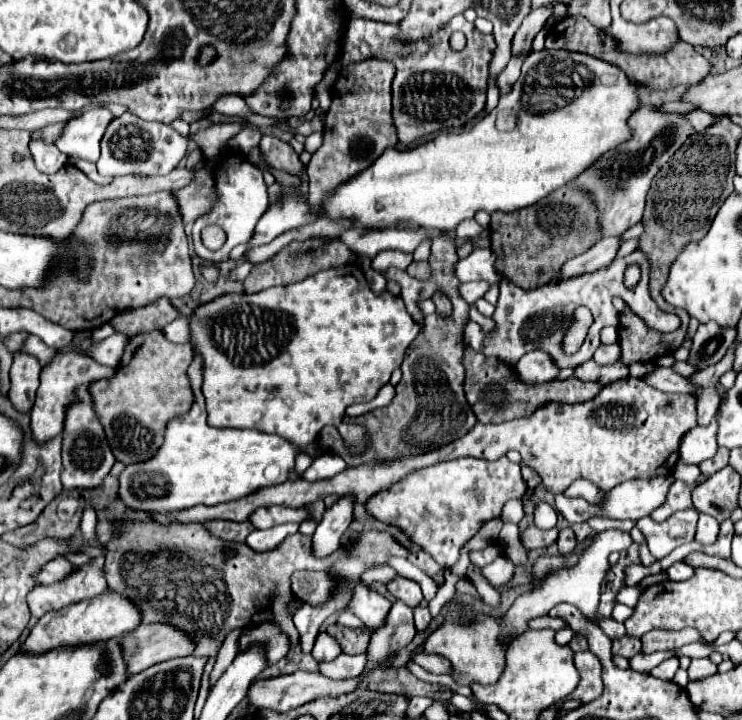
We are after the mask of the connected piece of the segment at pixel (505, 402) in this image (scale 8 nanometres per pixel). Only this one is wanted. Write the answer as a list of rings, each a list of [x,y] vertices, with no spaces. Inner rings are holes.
[[[465,347],[465,357],[463,357],[463,365],[465,365],[465,393],[467,393],[467,401],[473,409],[473,413],[477,415],[477,419],[481,423],[505,423],[511,419],[521,419],[521,417],[529,417],[535,413],[535,409],[539,409],[545,403],[583,403],[583,401],[591,401],[591,397],[595,397],[595,393],[599,393],[599,389],[603,385],[599,385],[597,381],[579,381],[577,377],[569,377],[569,379],[553,379],[545,385],[531,385],[519,379],[519,375],[515,373],[515,367],[509,367],[503,361],[497,361],[497,365],[485,365],[487,357],[473,351],[471,347]]]

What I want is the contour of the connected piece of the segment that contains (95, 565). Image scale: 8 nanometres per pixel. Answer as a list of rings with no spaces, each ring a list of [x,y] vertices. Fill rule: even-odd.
[[[103,555],[95,557],[89,563],[75,567],[75,573],[71,573],[67,581],[59,581],[55,585],[37,585],[27,595],[33,617],[39,619],[51,609],[61,609],[65,605],[101,595],[107,589],[107,581],[103,577],[103,561]]]

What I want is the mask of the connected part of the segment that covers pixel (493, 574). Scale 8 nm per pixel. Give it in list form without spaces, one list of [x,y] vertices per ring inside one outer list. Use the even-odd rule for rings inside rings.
[[[501,549],[499,557],[493,563],[485,565],[481,569],[481,573],[491,581],[493,587],[501,587],[501,585],[505,585],[505,583],[509,583],[513,579],[515,563],[509,563],[509,559],[505,557],[505,549]]]

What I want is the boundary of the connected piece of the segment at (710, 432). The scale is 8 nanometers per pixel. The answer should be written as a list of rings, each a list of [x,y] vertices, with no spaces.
[[[716,417],[711,421],[707,429],[701,429],[697,433],[687,433],[681,439],[679,453],[685,463],[699,465],[705,459],[711,459],[717,451],[717,423]]]

